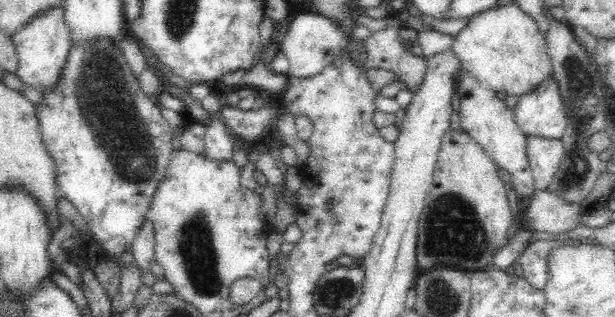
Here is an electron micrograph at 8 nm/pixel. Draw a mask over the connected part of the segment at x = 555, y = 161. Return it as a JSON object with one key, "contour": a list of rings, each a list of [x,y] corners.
{"contour":[[[528,136],[526,153],[536,190],[548,190],[564,155],[561,139]]]}

